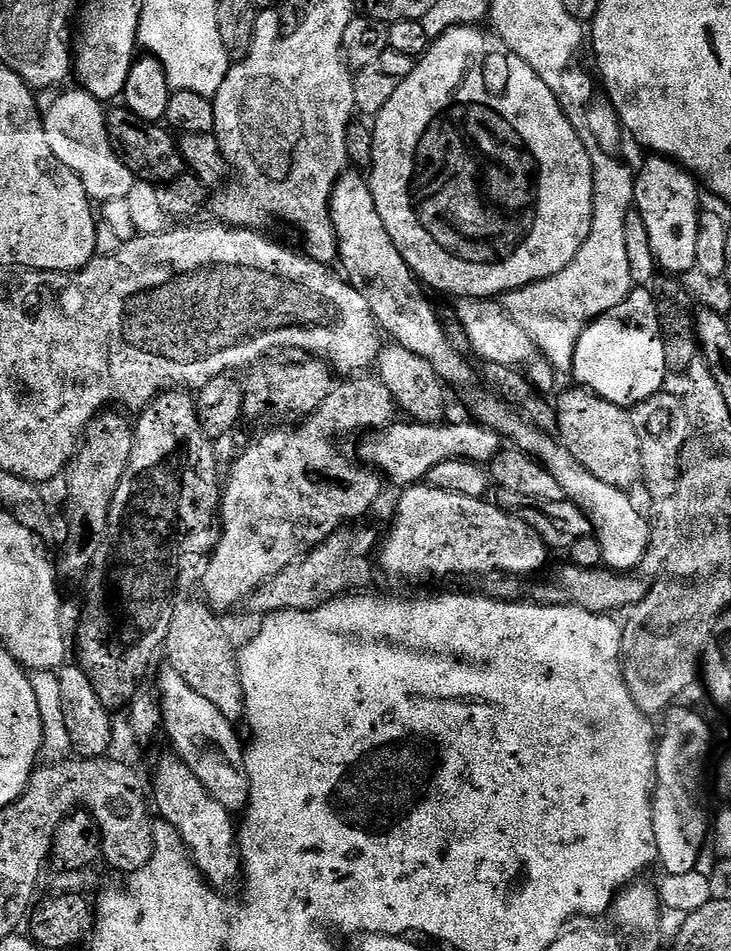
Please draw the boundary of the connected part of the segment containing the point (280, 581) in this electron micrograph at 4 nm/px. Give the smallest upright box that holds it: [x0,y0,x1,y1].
[250,532,372,614]

